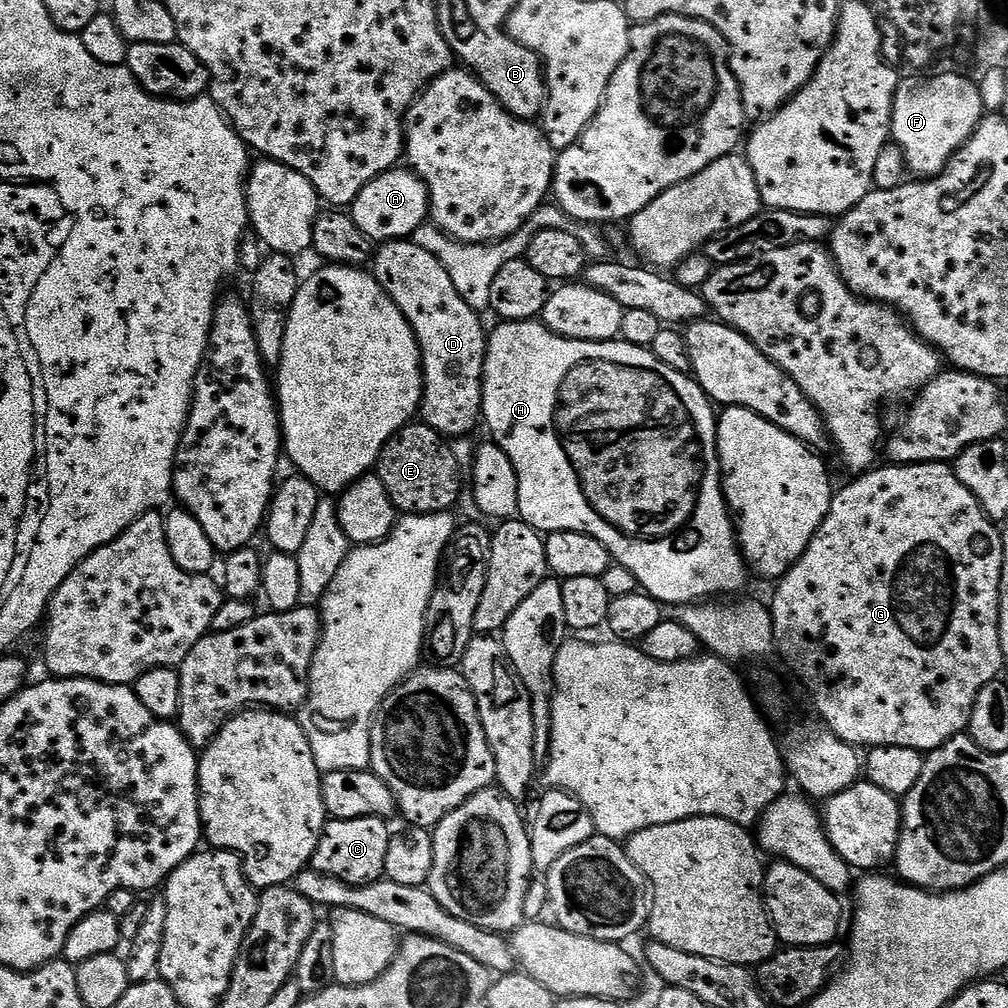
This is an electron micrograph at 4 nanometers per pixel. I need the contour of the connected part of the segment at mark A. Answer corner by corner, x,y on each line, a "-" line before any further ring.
397,166
374,178
360,191
356,201
350,205
350,215
368,240
387,242
409,239
429,219
428,187
415,172

